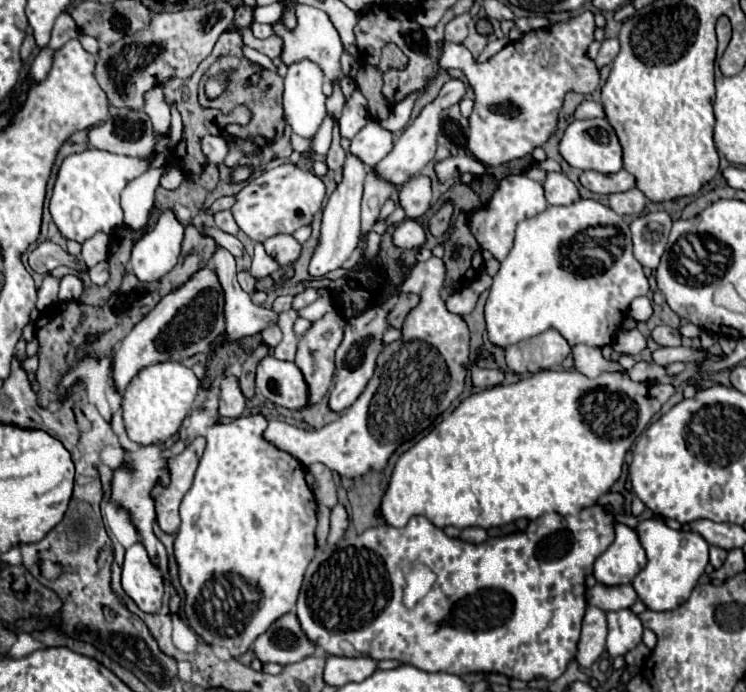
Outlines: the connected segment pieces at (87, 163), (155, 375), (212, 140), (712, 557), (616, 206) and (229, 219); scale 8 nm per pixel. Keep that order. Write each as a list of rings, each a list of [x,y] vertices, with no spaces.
[[[97,148],[67,156],[59,168],[57,182],[53,186],[53,196],[49,202],[49,212],[59,232],[67,240],[77,242],[85,242],[97,232],[111,234],[123,224],[123,210],[119,204],[123,188],[131,180],[141,176],[147,168],[149,160],[145,158],[123,158]]]
[[[161,362],[143,368],[129,382],[121,400],[121,412],[129,440],[137,444],[157,444],[169,440],[179,430],[179,424],[183,424],[183,420],[193,410],[197,390],[199,378],[181,362]]]
[[[205,136],[201,148],[203,148],[203,154],[207,156],[209,164],[221,164],[229,152],[229,146],[221,136]]]
[[[709,546],[709,562],[713,564],[713,568],[719,568],[725,562],[725,556],[727,556],[727,552],[723,548]]]
[[[633,188],[633,190],[621,192],[621,194],[611,194],[609,196],[609,206],[619,216],[623,216],[623,214],[639,216],[643,212],[643,208],[647,206],[647,198],[645,198],[645,194],[641,190]]]
[[[229,210],[217,212],[213,218],[215,218],[215,226],[217,226],[219,230],[223,230],[223,232],[227,232],[227,234],[233,234],[233,236],[239,232],[239,228],[237,228],[237,224],[235,224],[235,220],[233,220],[233,216],[231,216]]]

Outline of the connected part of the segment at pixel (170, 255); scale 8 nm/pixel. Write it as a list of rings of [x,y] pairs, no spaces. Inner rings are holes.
[[[163,212],[151,232],[147,232],[131,254],[131,272],[141,282],[155,282],[163,278],[179,260],[183,242],[183,224],[175,220],[173,212]]]

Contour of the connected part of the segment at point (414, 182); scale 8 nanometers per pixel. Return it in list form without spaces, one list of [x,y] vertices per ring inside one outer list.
[[[415,176],[399,190],[399,202],[407,212],[407,218],[419,218],[429,210],[431,202],[431,180]]]

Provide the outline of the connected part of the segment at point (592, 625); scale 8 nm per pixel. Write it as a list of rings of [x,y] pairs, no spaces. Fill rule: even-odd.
[[[587,606],[579,638],[579,652],[577,652],[579,666],[589,668],[601,656],[601,652],[605,650],[605,638],[607,638],[605,612],[601,608]]]

